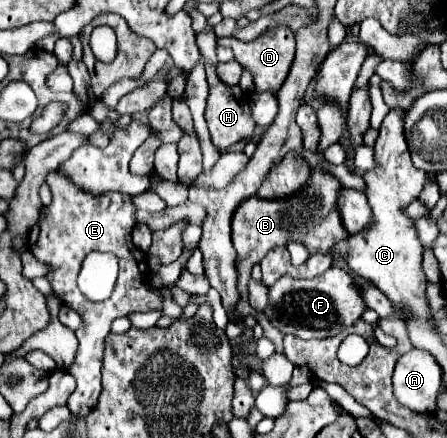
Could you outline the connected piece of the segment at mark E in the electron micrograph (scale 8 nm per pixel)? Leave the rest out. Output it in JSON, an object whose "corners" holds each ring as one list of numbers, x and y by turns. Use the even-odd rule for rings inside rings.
{"corners":[[52,171,46,177,46,183,52,191,52,203,42,207,40,223,28,233,28,247,30,253,52,267,48,275,52,287,84,317,84,327,76,331,78,337,78,353,74,365,70,365,68,373,76,379,76,389,68,399,68,409,80,417,86,417,94,405,98,403,102,383,100,383,100,367,102,367,102,347,104,337,110,333,110,323,116,317,126,317,130,311,154,311,162,309,163,303,158,297,158,291,148,289,148,271,146,271,146,255,132,245,130,233,136,225,136,205,128,193,104,193,102,197,92,197,78,185,70,185,66,177],[92,251,108,251,118,257,120,263,120,277,112,291,112,295,102,303,88,301,78,285,76,277,80,273,82,261]]}

